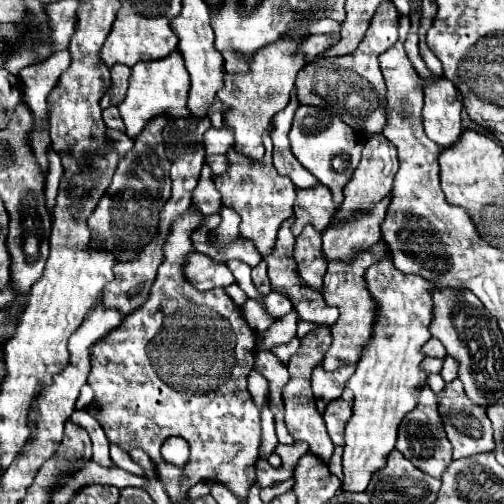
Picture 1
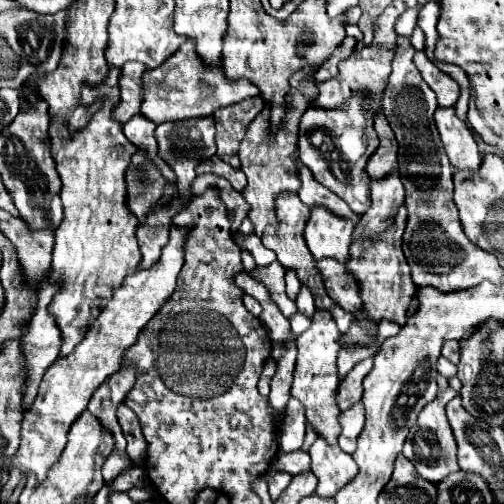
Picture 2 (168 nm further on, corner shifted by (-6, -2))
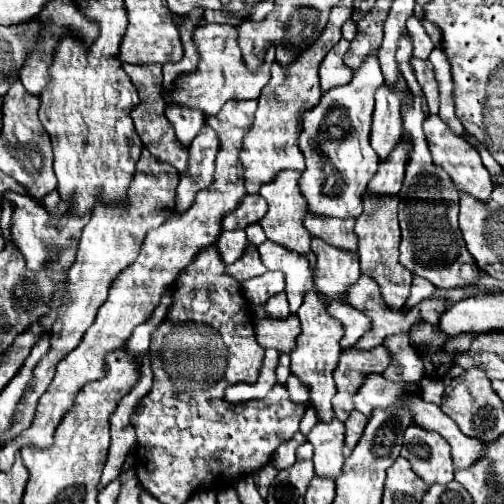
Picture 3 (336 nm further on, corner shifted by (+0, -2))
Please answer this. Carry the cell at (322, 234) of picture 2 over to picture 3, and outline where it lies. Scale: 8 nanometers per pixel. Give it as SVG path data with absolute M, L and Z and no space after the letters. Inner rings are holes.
M312 237L312 251L318 259L314 269L314 285L324 295L338 299L344 295L346 287L358 279L358 257L350 251L324 243L318 237Z

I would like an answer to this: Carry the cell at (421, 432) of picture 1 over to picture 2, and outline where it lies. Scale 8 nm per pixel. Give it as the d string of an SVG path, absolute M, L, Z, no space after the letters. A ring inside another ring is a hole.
M452 389L440 391L440 395L432 403L428 403L428 407L424 407L424 411L420 411L418 421L412 427L412 431L408 433L408 439L402 449L402 453L414 463L420 477L424 477L430 483L440 483L446 475L458 471L456 441L454 441L454 435L452 435L452 429L446 419L446 411L444 411L444 407L450 399L452 399Z

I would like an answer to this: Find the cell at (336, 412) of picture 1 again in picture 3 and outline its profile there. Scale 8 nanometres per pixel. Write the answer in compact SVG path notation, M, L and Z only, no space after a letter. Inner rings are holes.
M352 411L348 415L348 419L344 421L344 427L346 427L346 439L344 439L344 455L348 457L352 453L352 449L356 447L360 435L362 435L362 427L366 427L366 415L362 415L360 411Z

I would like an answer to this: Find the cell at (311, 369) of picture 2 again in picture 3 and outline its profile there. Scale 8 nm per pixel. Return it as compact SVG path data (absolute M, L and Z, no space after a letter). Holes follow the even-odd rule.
M310 289L306 293L304 303L298 309L298 317L300 317L302 333L296 337L296 345L294 345L294 349L290 353L290 357L292 357L292 373L302 383L306 383L312 407L314 407L316 415L318 415L318 421L328 423L334 417L332 397L336 395L336 385L334 385L332 373L336 369L336 363L338 363L338 357L340 357L340 351L342 351L342 347L340 347L342 325L326 313L326 305L322 303L322 299L318 299L318 291L316 289Z

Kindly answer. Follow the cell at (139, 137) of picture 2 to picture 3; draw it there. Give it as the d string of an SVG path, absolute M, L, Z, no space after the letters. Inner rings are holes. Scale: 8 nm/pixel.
M244 195L238 207L222 217L222 229L244 229L250 223L258 223L266 213L266 201L260 195Z

